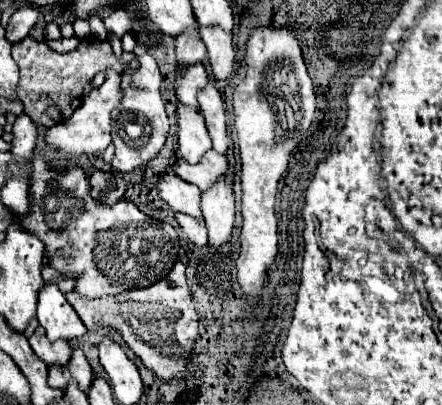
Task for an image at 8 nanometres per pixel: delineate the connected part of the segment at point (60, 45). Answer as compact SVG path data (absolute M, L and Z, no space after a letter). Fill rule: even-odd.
M76 36L71 38L63 38L60 40L47 40L46 44L55 52L65 54L77 48L80 44L80 39Z

